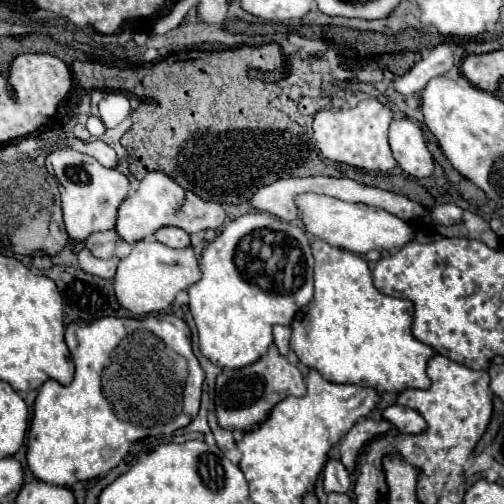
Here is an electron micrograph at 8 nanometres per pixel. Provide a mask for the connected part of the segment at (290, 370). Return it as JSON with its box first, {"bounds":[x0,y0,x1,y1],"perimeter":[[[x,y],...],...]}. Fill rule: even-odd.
{"bounds":[214,345,306,433],"perimeter":[[[270,345],[268,353],[256,363],[242,369],[222,369],[222,373],[216,379],[216,395],[214,395],[216,417],[222,429],[230,431],[238,429],[242,433],[248,433],[268,419],[276,403],[280,403],[286,397],[304,393],[306,385],[302,373],[296,369],[296,365],[288,363],[288,359],[278,353],[276,345]]]}

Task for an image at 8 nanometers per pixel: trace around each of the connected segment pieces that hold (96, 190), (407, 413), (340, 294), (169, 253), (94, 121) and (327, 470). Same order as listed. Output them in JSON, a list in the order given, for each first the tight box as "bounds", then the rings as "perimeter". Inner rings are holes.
[{"bounds":[48,149,128,241],"perimeter":[[[60,149],[48,157],[60,183],[60,201],[68,235],[76,241],[84,241],[90,233],[114,229],[116,209],[128,195],[128,177],[118,169],[102,167],[96,159],[74,149]]]},{"bounds":[384,405,426,433],"perimeter":[[[390,405],[384,409],[384,419],[388,419],[398,431],[402,433],[420,433],[426,429],[426,421],[424,417],[408,407],[400,407],[400,405]]]},{"bounds":[290,241,436,391],"perimeter":[[[324,241],[312,243],[312,255],[316,259],[314,265],[314,297],[312,301],[300,309],[292,321],[292,337],[290,349],[298,355],[298,359],[316,369],[330,383],[352,383],[362,387],[374,387],[382,391],[404,391],[404,389],[428,389],[430,379],[426,375],[426,363],[436,355],[436,351],[418,341],[410,327],[414,319],[414,305],[408,299],[396,299],[382,295],[372,285],[372,273],[364,257],[332,247]]]},{"bounds":[114,239,200,315],"perimeter":[[[154,239],[136,241],[132,253],[120,259],[116,277],[114,277],[114,291],[118,303],[136,315],[146,315],[154,311],[166,311],[172,301],[176,299],[178,291],[188,289],[200,279],[200,267],[196,253],[190,247],[172,249]]]},{"bounds":[86,115,106,137],"perimeter":[[[90,115],[90,117],[88,117],[88,121],[86,121],[86,129],[88,129],[94,137],[102,137],[102,135],[104,135],[104,131],[106,131],[104,123],[102,123],[98,117],[94,117],[94,115]]]},{"bounds":[322,459,350,493],"perimeter":[[[330,459],[324,467],[322,487],[326,493],[346,493],[350,489],[350,473],[340,461]]]}]

